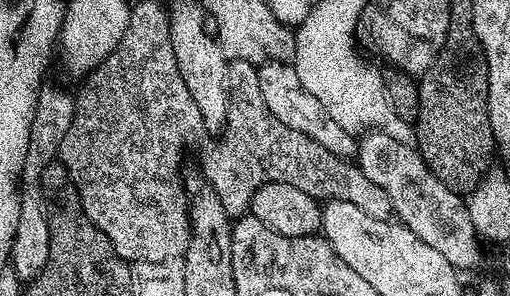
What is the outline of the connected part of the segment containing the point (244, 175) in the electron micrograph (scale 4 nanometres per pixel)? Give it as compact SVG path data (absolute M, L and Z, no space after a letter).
M235 61L232 65L232 81L238 84L238 98L233 98L228 109L228 126L231 133L226 141L206 145L202 149L204 176L216 191L224 211L237 219L249 210L250 200L260 187L270 181L288 183L300 187L308 195L323 202L332 200L356 203L360 211L375 215L391 212L390 199L383 188L372 183L353 160L338 157L328 147L320 147L308 135L280 123L268 111L264 95L260 95L257 68L248 61Z

